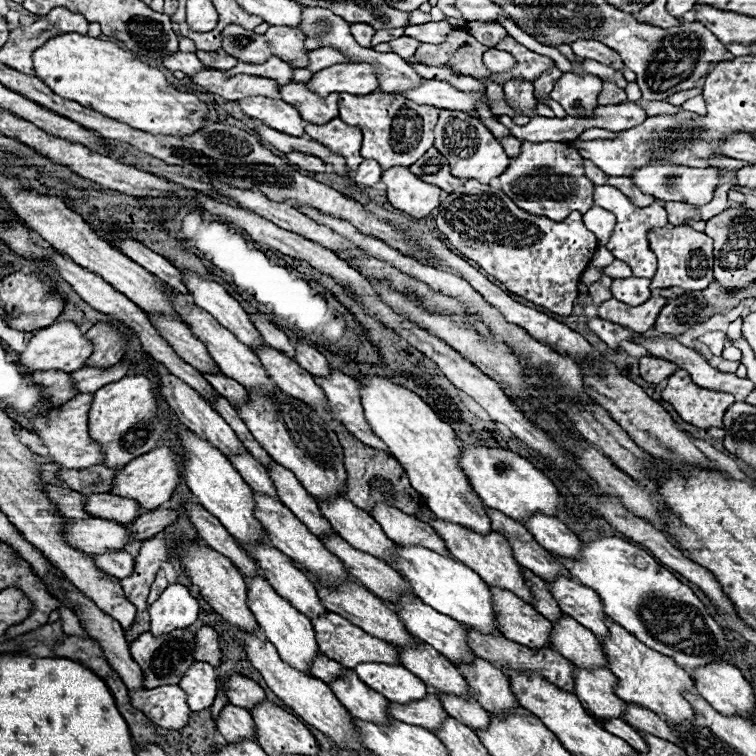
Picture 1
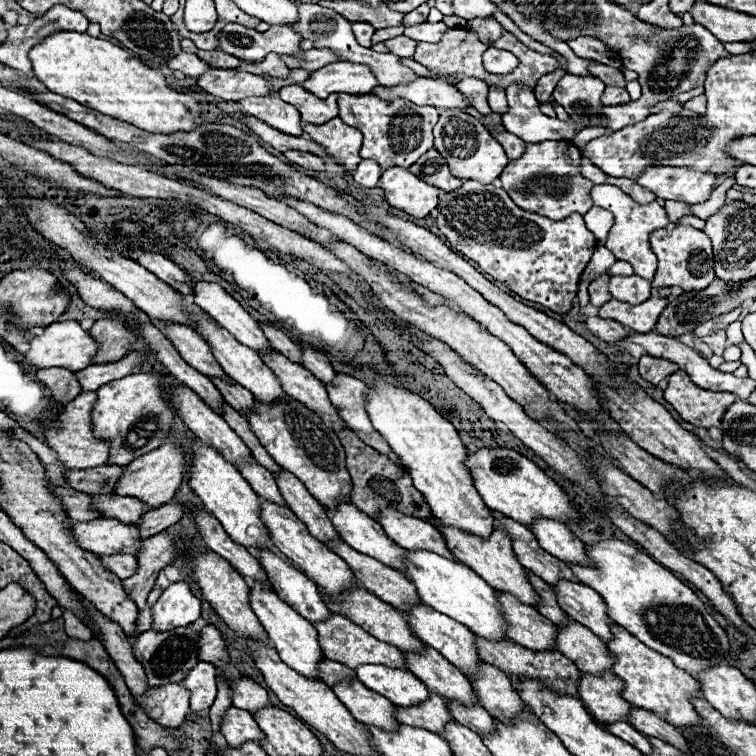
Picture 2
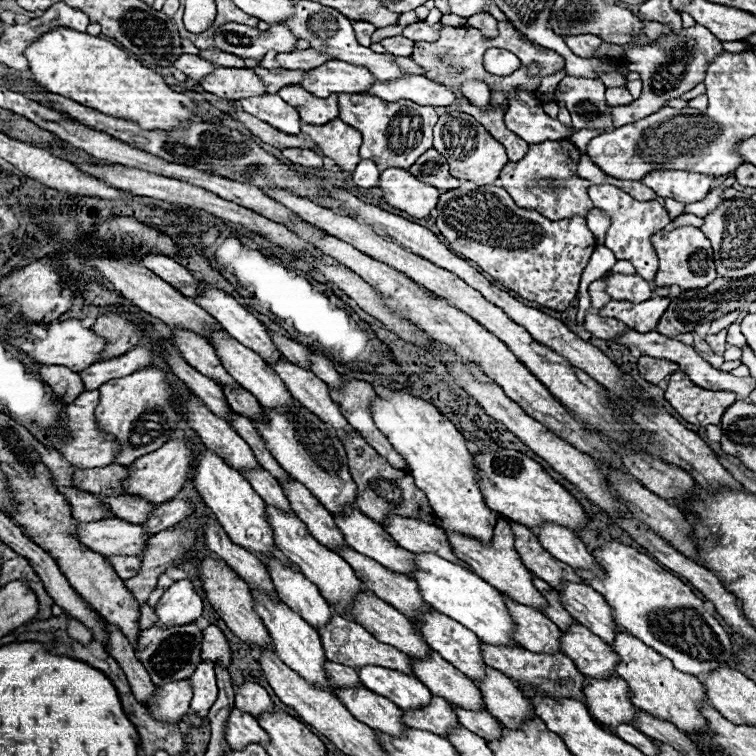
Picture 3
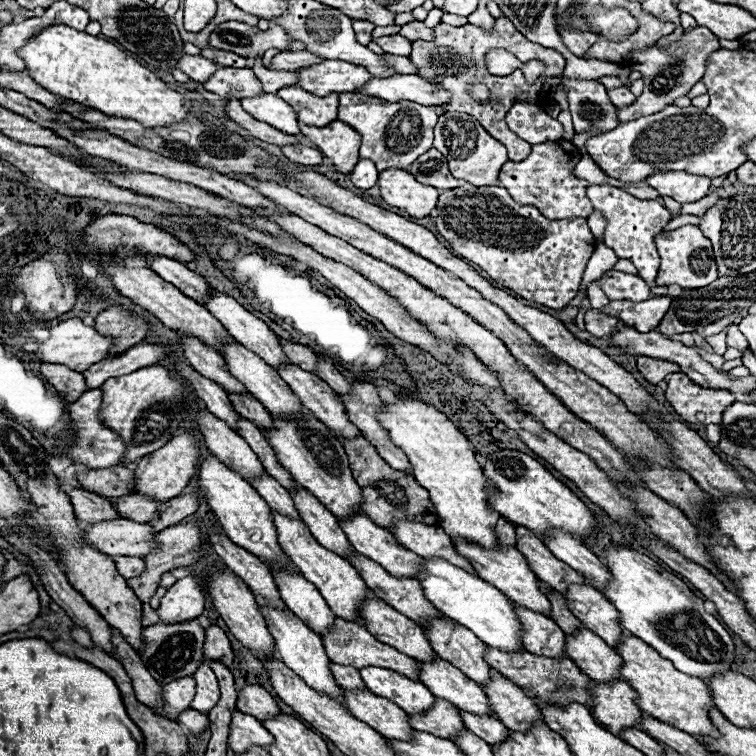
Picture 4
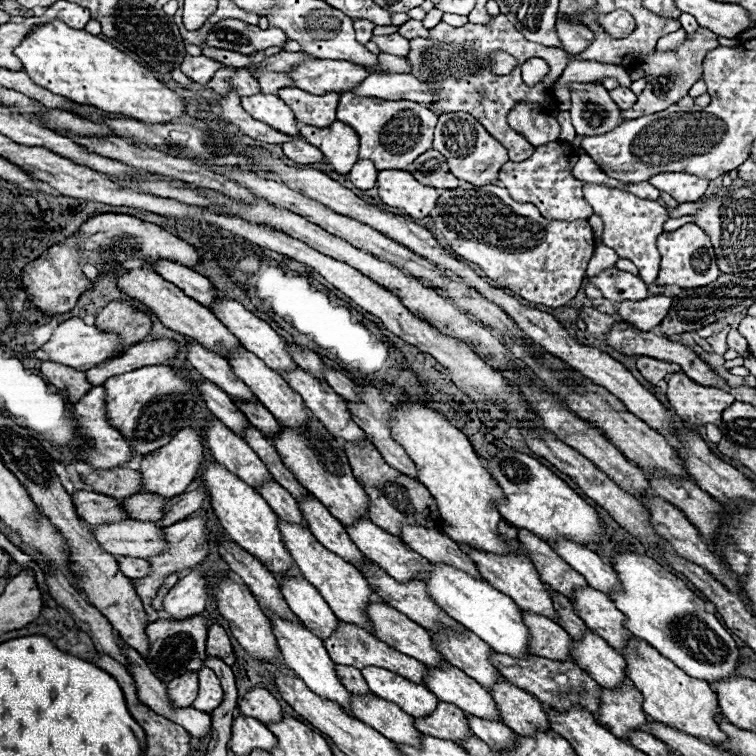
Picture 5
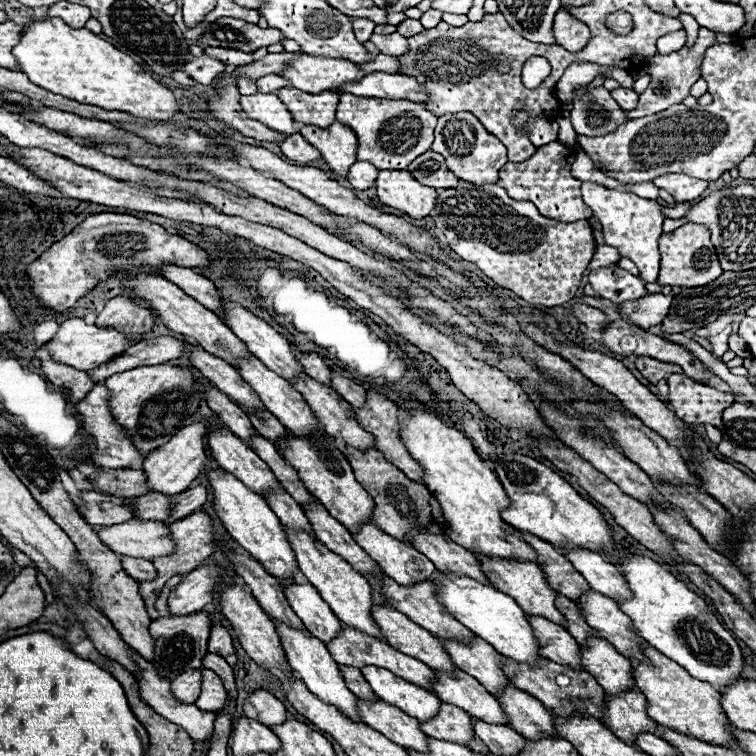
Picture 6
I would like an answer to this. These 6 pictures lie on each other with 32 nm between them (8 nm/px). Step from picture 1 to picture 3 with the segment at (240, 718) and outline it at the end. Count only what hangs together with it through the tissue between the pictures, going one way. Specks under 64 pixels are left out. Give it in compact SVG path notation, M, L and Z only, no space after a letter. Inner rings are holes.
M234 708L226 724L226 742L232 750L244 750L248 744L266 744L268 734L254 716Z

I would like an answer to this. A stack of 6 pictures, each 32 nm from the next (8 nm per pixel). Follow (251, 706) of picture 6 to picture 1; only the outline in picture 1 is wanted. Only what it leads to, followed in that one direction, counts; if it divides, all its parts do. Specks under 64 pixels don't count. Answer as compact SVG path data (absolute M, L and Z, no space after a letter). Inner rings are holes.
M226 674L224 686L228 688L230 704L234 704L234 706L252 710L256 704L266 702L266 692L256 682L252 682L250 678L244 678L240 674Z

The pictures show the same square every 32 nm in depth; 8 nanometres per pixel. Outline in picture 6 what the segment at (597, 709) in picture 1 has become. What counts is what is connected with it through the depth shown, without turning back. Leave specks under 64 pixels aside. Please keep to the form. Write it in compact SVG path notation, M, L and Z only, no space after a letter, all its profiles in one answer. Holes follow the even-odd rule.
M640 690L622 692L620 696L606 694L608 712L604 724L626 744L636 746L636 736L656 730L656 722L648 716L646 696Z

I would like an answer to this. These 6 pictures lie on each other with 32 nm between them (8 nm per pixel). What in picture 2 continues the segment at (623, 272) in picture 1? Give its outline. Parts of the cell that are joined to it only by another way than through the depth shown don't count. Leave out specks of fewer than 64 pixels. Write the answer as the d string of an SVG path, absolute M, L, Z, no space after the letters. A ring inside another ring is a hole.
M616 260L616 264L610 266L606 274L614 274L614 276L628 276L628 274L634 274L634 270L632 270L632 266L630 266L628 262L624 262L624 260Z

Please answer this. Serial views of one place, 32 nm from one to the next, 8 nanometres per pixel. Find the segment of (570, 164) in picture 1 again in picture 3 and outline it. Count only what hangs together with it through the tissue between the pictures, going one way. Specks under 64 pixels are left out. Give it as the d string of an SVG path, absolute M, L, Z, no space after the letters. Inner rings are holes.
M570 140L530 144L524 160L508 162L502 168L502 186L522 208L534 208L550 220L564 220L572 216L586 216L594 206L588 198L588 180L576 176L580 150Z

